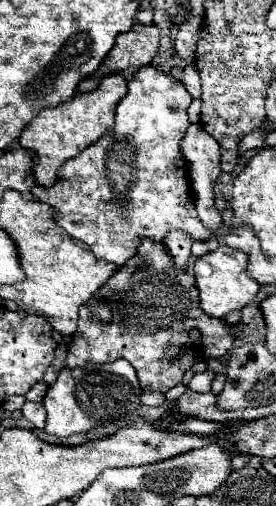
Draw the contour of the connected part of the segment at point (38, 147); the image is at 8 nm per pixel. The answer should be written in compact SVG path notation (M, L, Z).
M121 73L107 75L99 87L91 93L77 93L71 101L43 109L27 129L23 129L19 143L25 149L31 149L39 155L37 165L35 165L35 179L39 185L51 187L57 181L59 167L63 167L65 161L77 157L85 147L93 145L103 133L113 129L113 115L117 103L125 97L127 93L127 79Z

